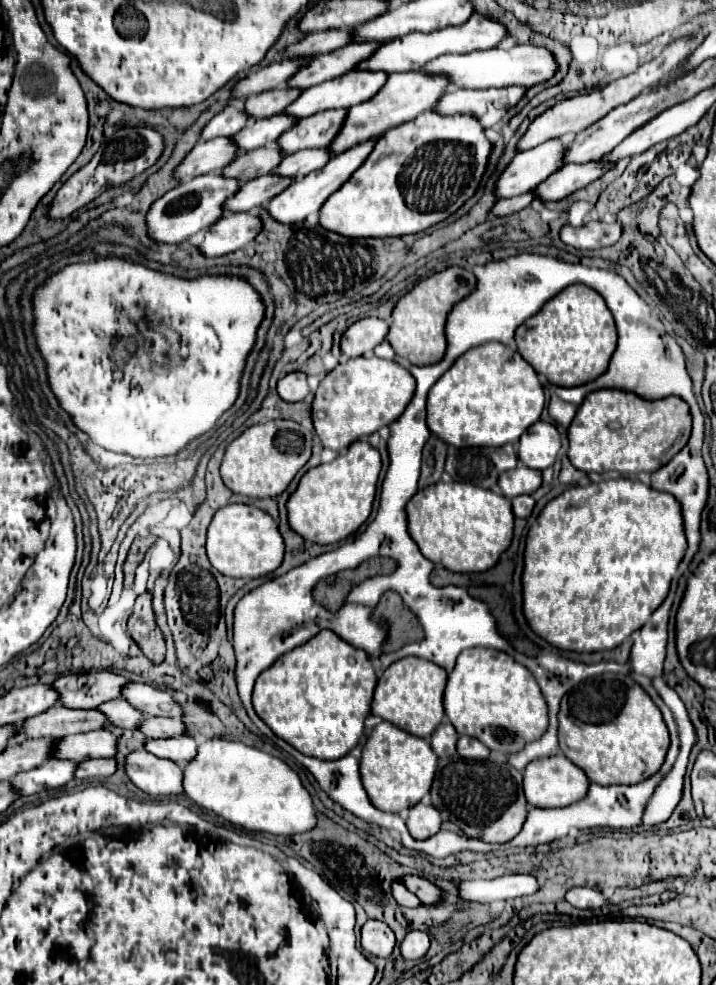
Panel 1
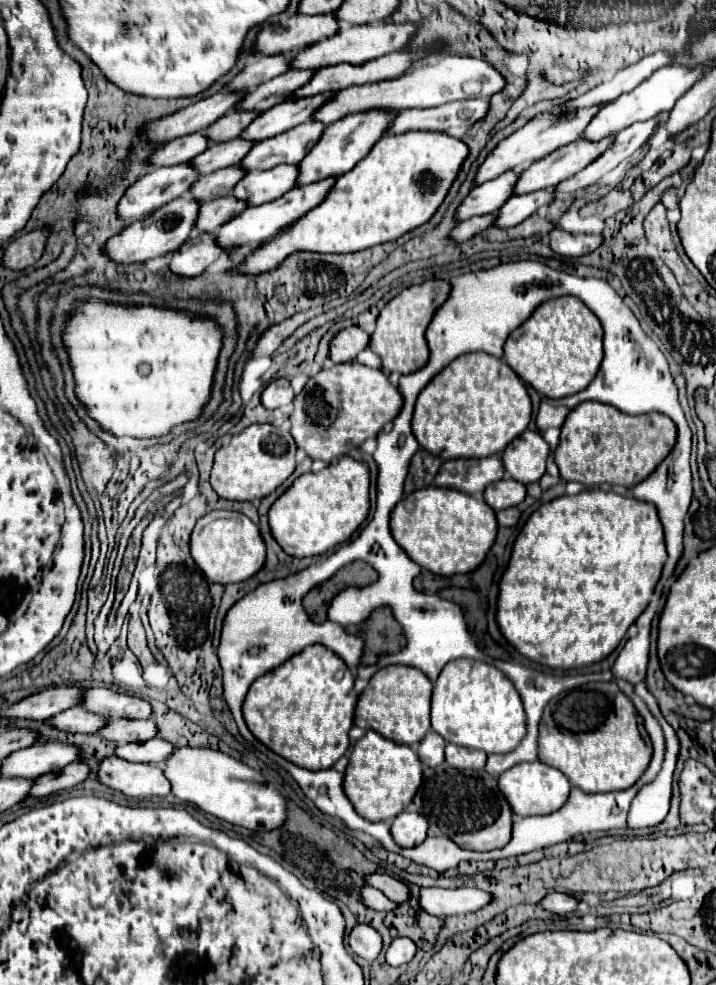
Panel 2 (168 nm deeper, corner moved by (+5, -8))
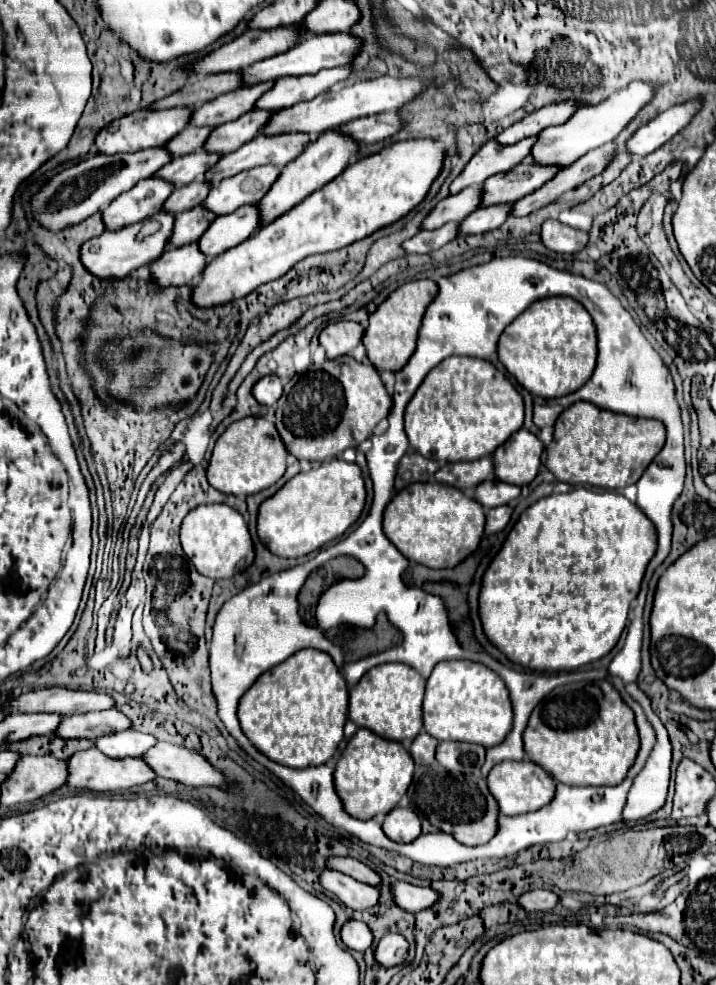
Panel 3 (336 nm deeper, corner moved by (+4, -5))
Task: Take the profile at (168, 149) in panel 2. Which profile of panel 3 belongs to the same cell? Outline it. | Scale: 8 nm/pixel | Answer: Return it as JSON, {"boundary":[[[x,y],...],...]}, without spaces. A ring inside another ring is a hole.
{"boundary":[[[164,148],[138,150],[134,154],[112,154],[112,156],[98,154],[98,156],[84,158],[76,162],[74,166],[48,178],[44,186],[34,196],[30,196],[32,218],[50,232],[62,232],[68,226],[80,224],[88,216],[100,212],[122,192],[130,190],[140,180],[152,176],[156,170],[160,170],[170,160],[172,156]]]}

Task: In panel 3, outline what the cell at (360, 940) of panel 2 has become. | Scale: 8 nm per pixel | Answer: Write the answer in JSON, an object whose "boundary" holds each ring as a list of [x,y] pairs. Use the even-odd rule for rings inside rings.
{"boundary":[[[348,920],[340,930],[340,938],[342,938],[344,946],[358,950],[358,952],[364,952],[372,944],[370,928],[364,922],[358,922],[358,920]]]}

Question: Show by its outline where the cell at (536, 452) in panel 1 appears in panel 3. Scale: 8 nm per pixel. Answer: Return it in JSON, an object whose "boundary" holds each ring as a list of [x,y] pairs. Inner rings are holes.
{"boundary":[[[520,428],[516,434],[512,434],[512,438],[494,450],[492,460],[496,478],[516,486],[532,482],[540,466],[542,450],[542,442],[532,432]]]}

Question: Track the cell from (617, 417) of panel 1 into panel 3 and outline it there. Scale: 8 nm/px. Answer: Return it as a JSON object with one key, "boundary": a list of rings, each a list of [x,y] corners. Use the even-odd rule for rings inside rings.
{"boundary":[[[576,402],[554,424],[552,442],[546,448],[546,468],[556,480],[566,484],[592,484],[618,490],[638,482],[664,442],[666,428],[658,420],[632,420],[624,414],[594,408],[590,402]]]}

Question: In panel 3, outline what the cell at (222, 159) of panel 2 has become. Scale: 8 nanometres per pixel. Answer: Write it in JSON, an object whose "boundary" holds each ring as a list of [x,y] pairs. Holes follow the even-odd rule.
{"boundary":[[[196,150],[192,154],[172,158],[172,162],[168,162],[168,166],[162,166],[162,170],[158,170],[154,174],[154,178],[162,178],[178,188],[178,186],[190,184],[192,180],[202,178],[206,174],[206,170],[210,166],[214,166],[218,160],[220,160],[218,154],[208,154],[204,150]]]}

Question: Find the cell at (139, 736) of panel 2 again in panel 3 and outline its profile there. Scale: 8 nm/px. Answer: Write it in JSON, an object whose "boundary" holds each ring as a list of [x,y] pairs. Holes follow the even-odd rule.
{"boundary":[[[102,710],[102,712],[86,712],[86,714],[72,714],[62,716],[54,736],[58,738],[84,738],[94,740],[100,734],[112,734],[120,730],[128,730],[130,722],[118,710]]]}

